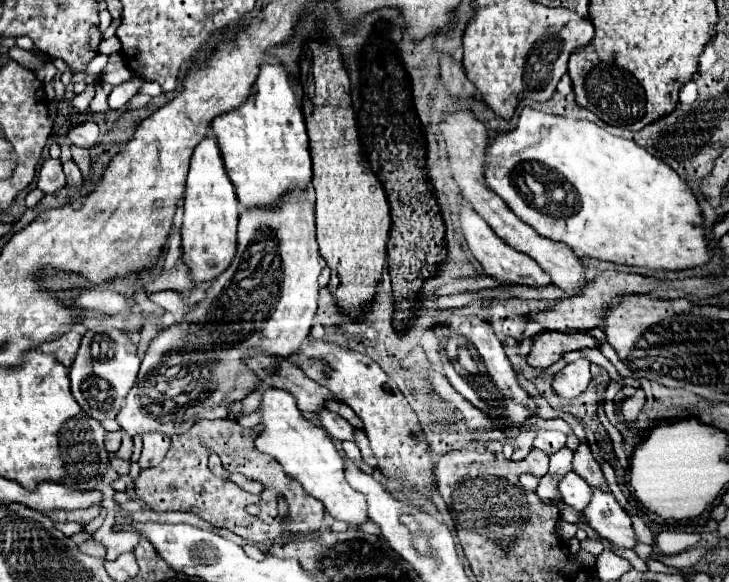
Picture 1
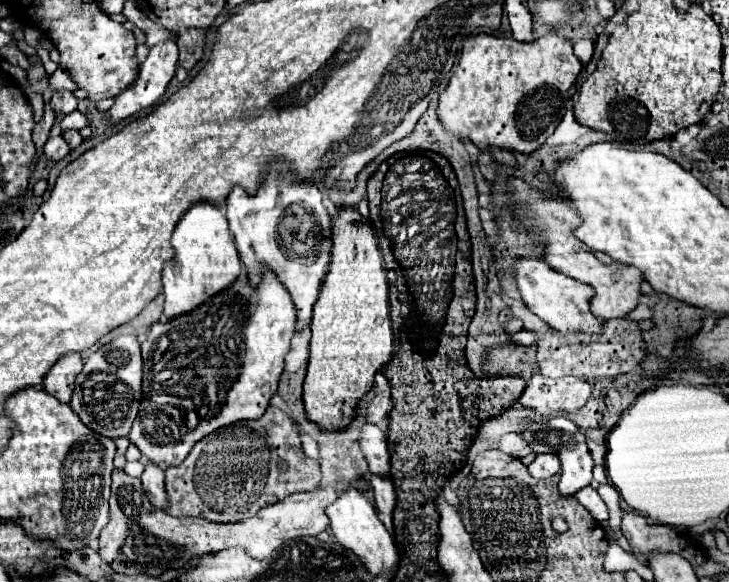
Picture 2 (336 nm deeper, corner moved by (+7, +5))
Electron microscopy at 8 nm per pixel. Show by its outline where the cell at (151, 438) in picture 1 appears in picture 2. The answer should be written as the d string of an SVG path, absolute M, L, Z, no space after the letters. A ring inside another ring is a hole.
M145 460L145 470L141 474L141 482L143 482L143 490L149 498L149 502L157 508L165 508L167 506L167 498L165 498L165 476L163 476L163 468L159 464L153 464L151 460Z

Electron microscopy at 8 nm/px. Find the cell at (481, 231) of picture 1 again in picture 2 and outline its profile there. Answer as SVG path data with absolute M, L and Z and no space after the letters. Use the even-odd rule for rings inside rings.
M521 256L513 258L513 276L517 280L517 288L521 292L525 306L533 314L537 314L543 322L547 322L551 328L559 332L573 332L573 330L591 334L601 332L601 320L595 318L589 310L589 298L593 296L593 288L589 288L587 284L551 270L541 260Z

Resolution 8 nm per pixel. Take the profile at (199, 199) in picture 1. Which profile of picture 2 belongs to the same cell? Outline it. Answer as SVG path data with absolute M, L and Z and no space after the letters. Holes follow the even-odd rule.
M209 200L195 202L177 222L171 234L173 258L163 266L163 294L165 294L165 316L175 318L193 310L205 298L217 294L217 290L229 286L241 274L241 258L235 248L233 234L227 226L223 204Z

